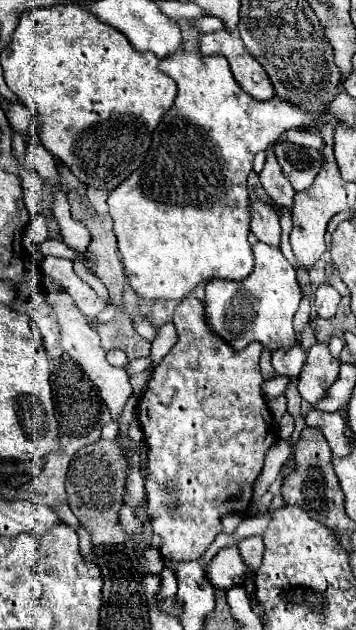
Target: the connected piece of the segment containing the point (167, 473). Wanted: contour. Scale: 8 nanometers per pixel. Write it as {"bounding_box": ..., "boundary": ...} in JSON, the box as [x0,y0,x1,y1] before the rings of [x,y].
{"bounding_box":[138,297,278,563],"boundary":[[[186,297],[174,313],[174,325],[178,329],[178,343],[172,347],[172,351],[154,367],[154,373],[148,381],[146,387],[146,397],[140,397],[138,403],[138,421],[140,427],[144,431],[144,441],[146,441],[146,513],[152,525],[154,535],[162,537],[162,545],[160,545],[160,553],[164,559],[180,563],[180,561],[192,561],[192,559],[200,559],[200,555],[210,547],[210,543],[214,541],[216,535],[222,533],[222,519],[226,515],[232,513],[244,513],[250,509],[252,505],[252,485],[258,479],[258,475],[262,473],[264,467],[264,457],[266,451],[274,445],[276,435],[278,435],[278,425],[274,421],[274,417],[270,415],[266,401],[260,393],[260,385],[262,385],[262,375],[260,375],[260,367],[258,367],[258,359],[260,359],[260,343],[250,343],[248,347],[244,347],[244,351],[236,351],[228,341],[222,341],[212,329],[208,329],[208,321],[204,315],[204,301],[196,299],[196,297]]]}

